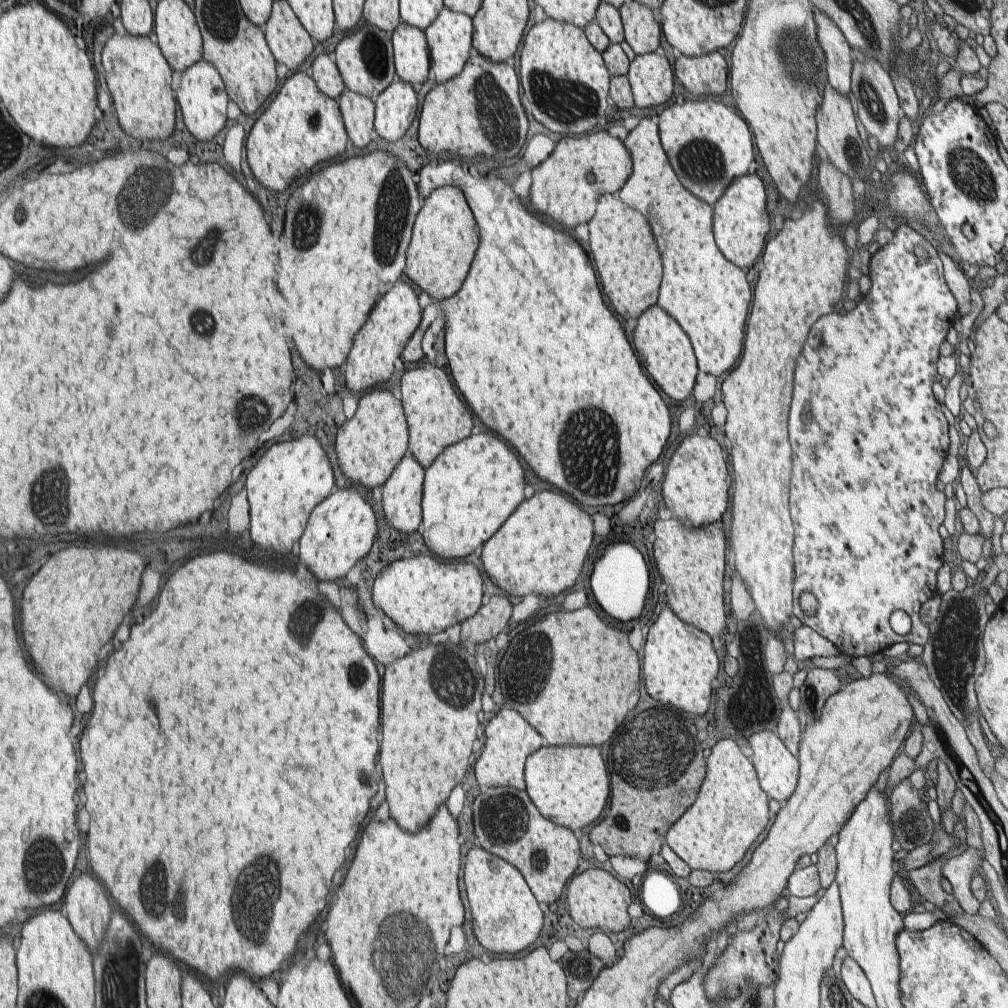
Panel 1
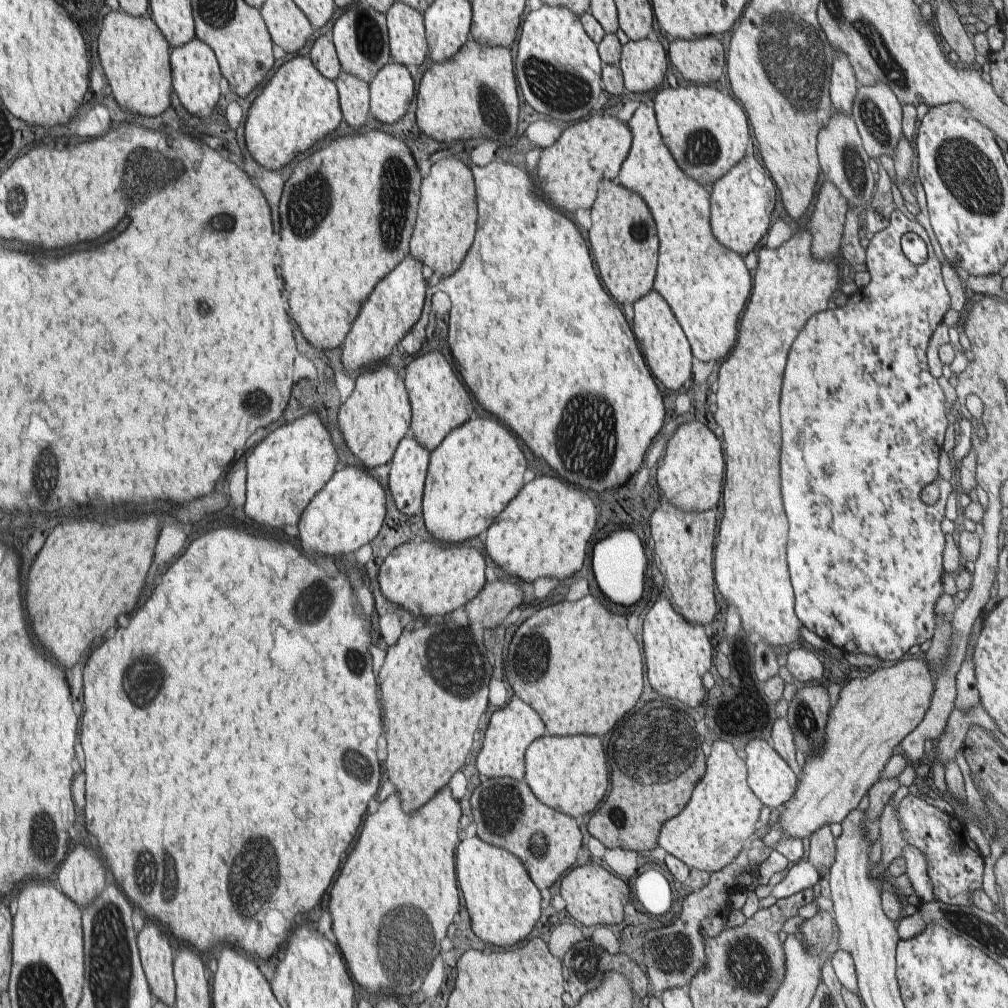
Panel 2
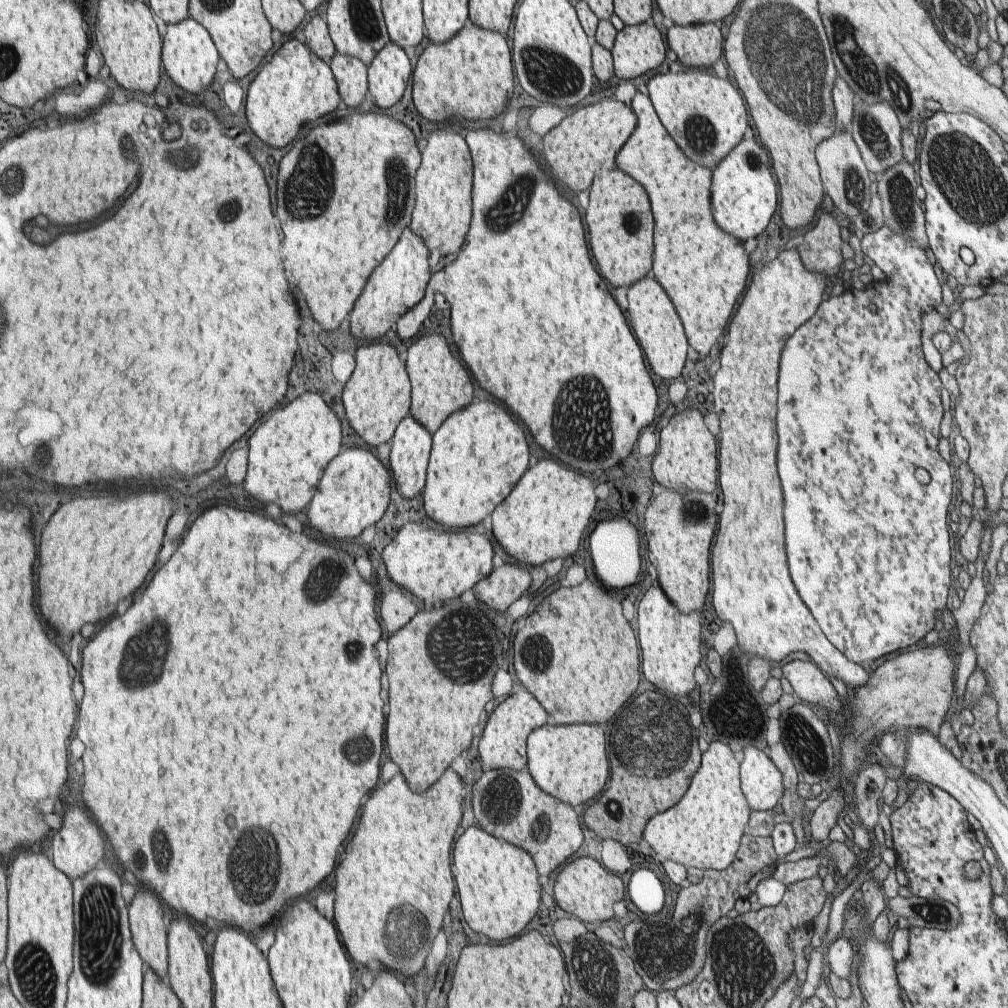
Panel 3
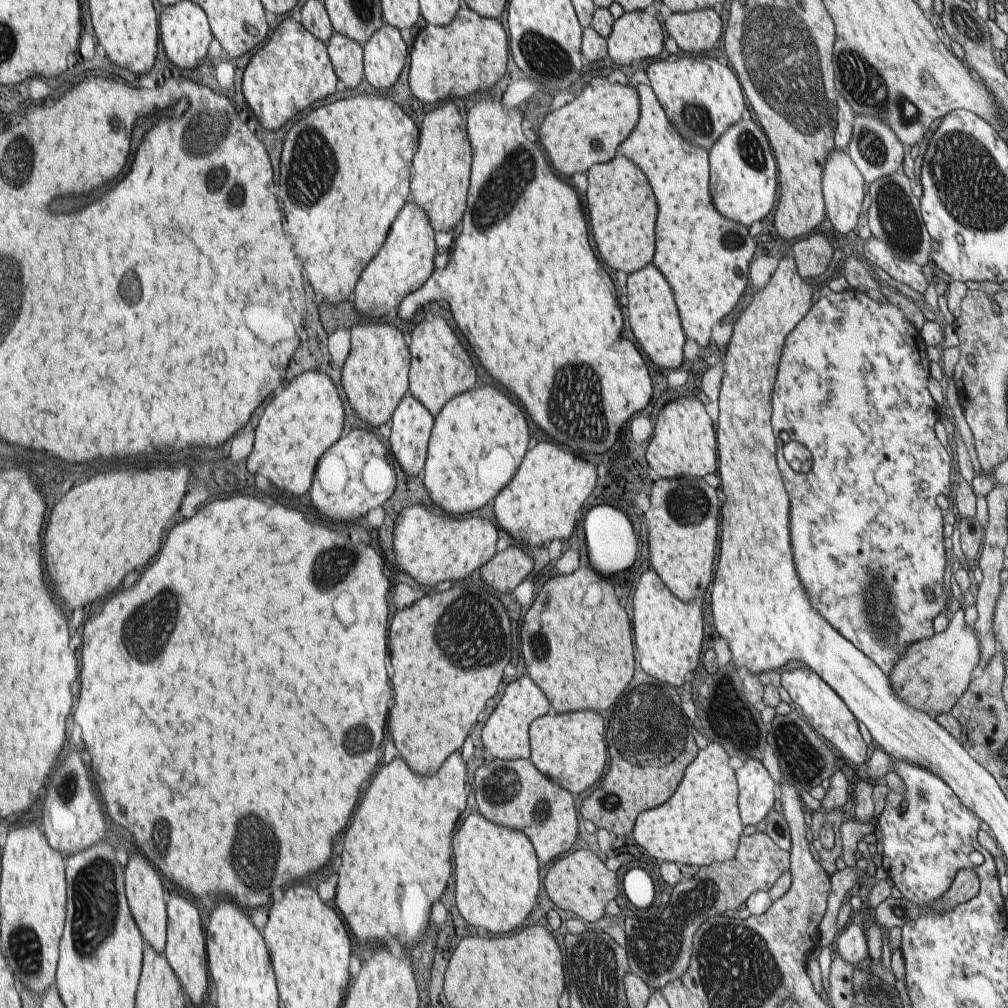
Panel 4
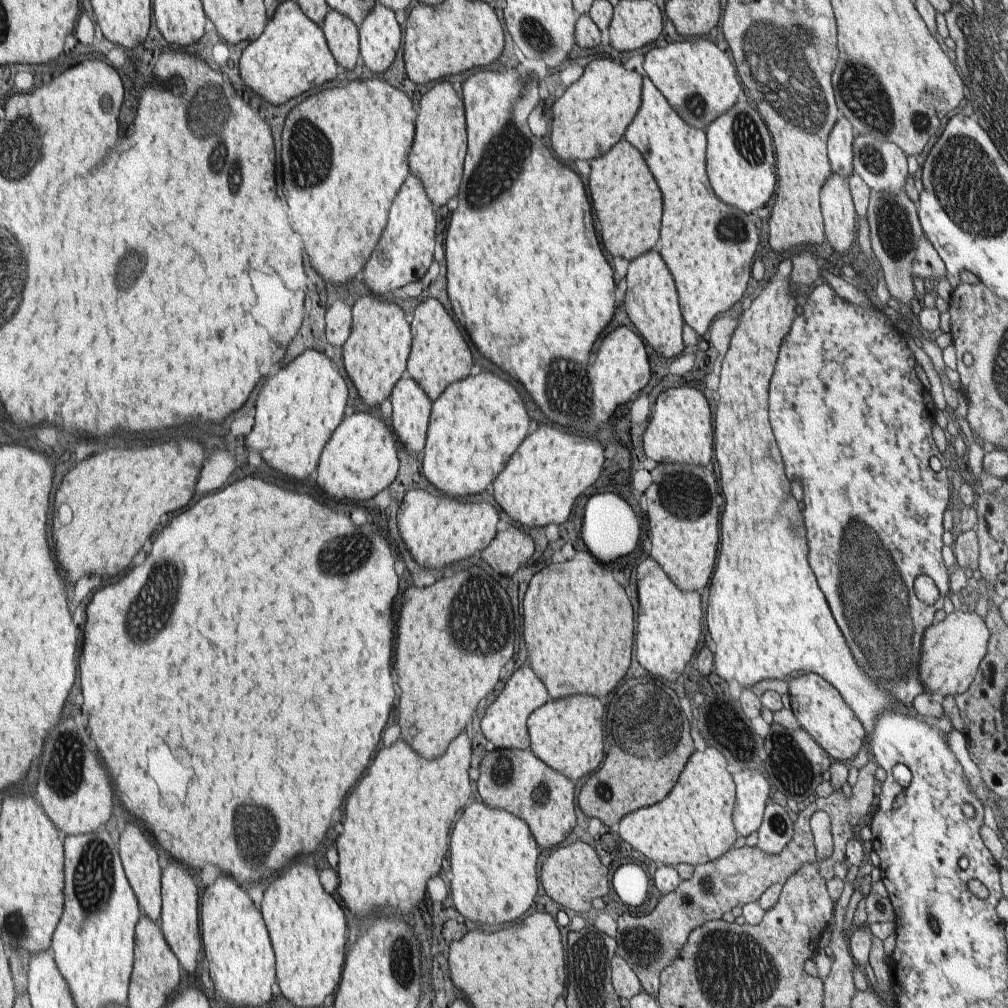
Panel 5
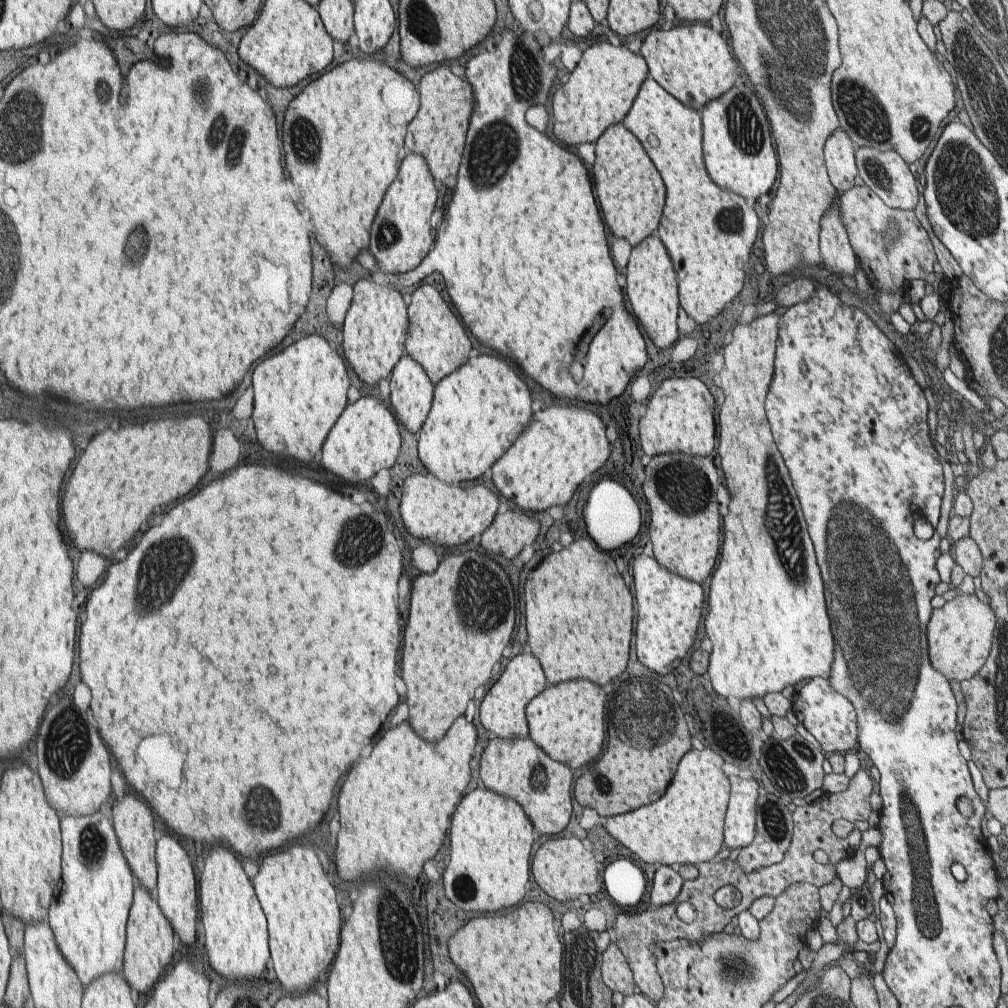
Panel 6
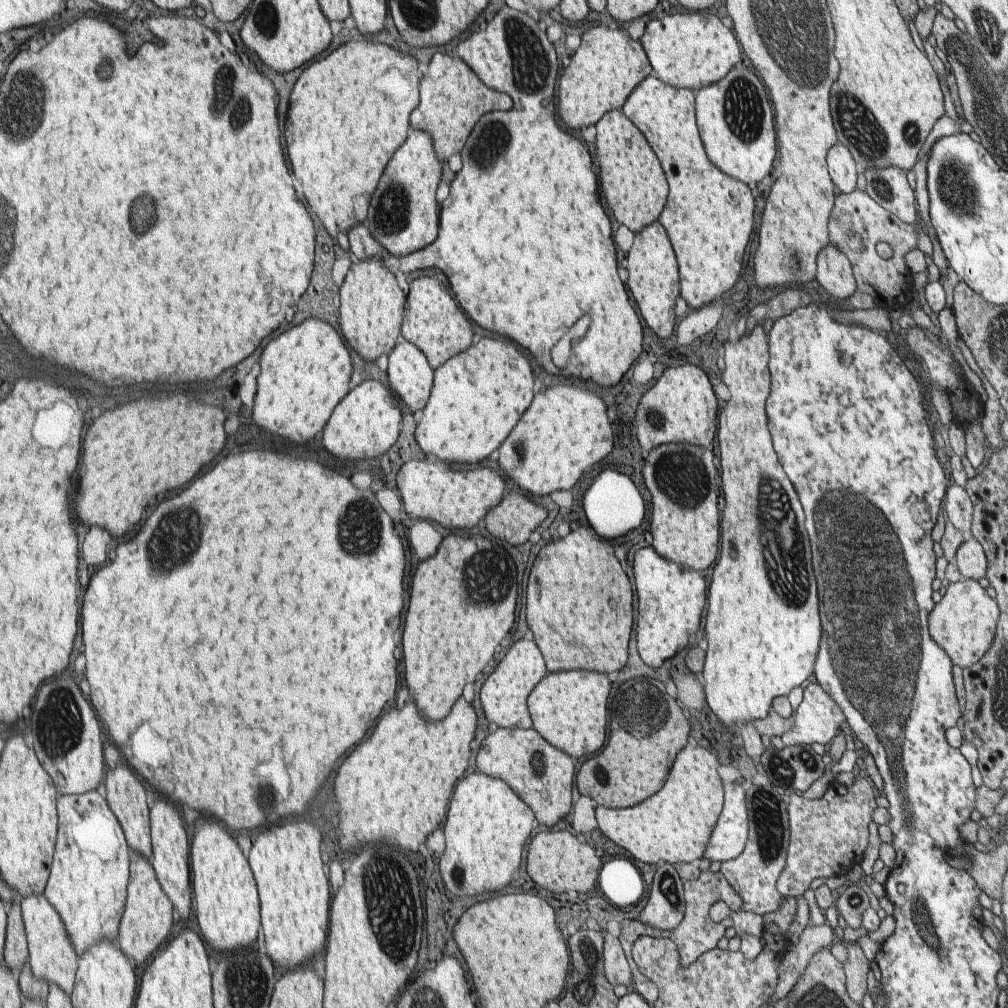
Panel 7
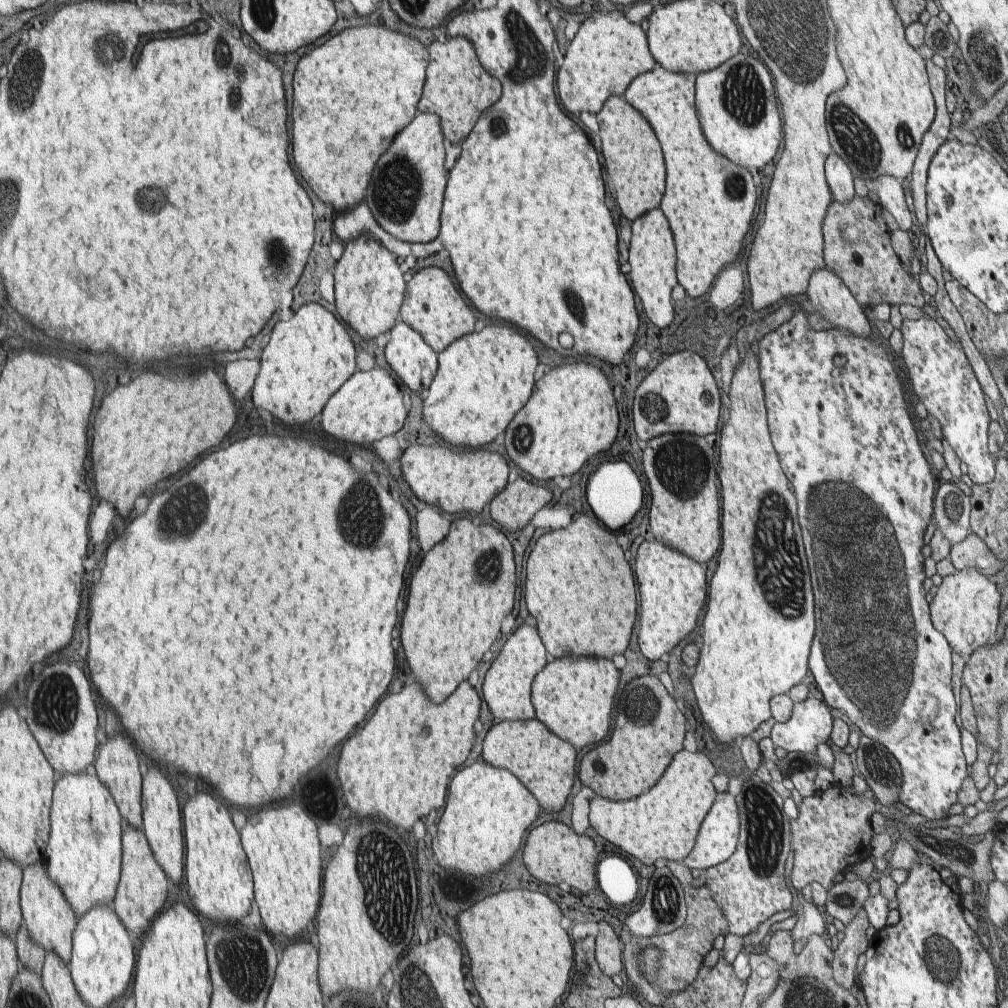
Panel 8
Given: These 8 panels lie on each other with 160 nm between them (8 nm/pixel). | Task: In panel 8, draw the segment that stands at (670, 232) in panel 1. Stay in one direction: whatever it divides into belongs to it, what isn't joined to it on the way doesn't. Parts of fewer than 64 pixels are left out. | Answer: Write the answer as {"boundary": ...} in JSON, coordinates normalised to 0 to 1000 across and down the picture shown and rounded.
{"boundary":[[[651,65],[647,70],[632,75],[628,80],[629,83],[624,83],[625,91],[620,91],[618,95],[646,123],[659,151],[662,174],[660,194],[656,198],[655,207],[664,218],[669,238],[672,239],[673,280],[683,294],[692,296],[704,288],[708,276],[716,266],[730,260],[730,254],[736,246],[736,238],[744,226],[744,218],[752,198],[752,188],[741,167],[717,156],[701,139],[695,121],[692,121],[694,115],[690,115],[688,73],[668,72]]]}

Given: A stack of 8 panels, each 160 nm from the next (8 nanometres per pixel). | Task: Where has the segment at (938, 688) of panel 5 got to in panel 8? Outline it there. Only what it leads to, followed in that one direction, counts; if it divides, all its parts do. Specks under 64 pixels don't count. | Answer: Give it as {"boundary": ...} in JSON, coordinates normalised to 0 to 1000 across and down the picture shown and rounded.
{"boundary":[[[962,563],[938,571],[931,579],[930,589],[922,598],[927,623],[940,636],[944,647],[962,653],[972,642],[978,641],[987,631],[992,612],[992,592],[988,579]]]}

